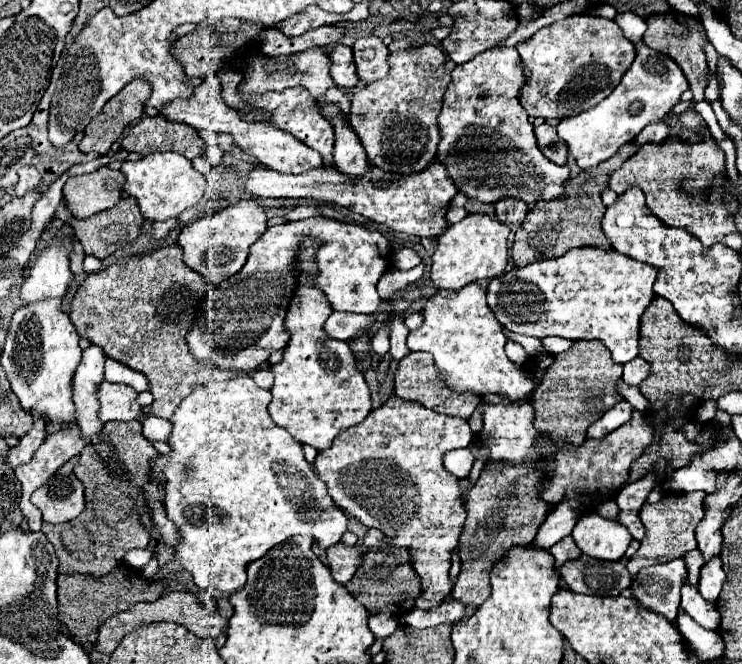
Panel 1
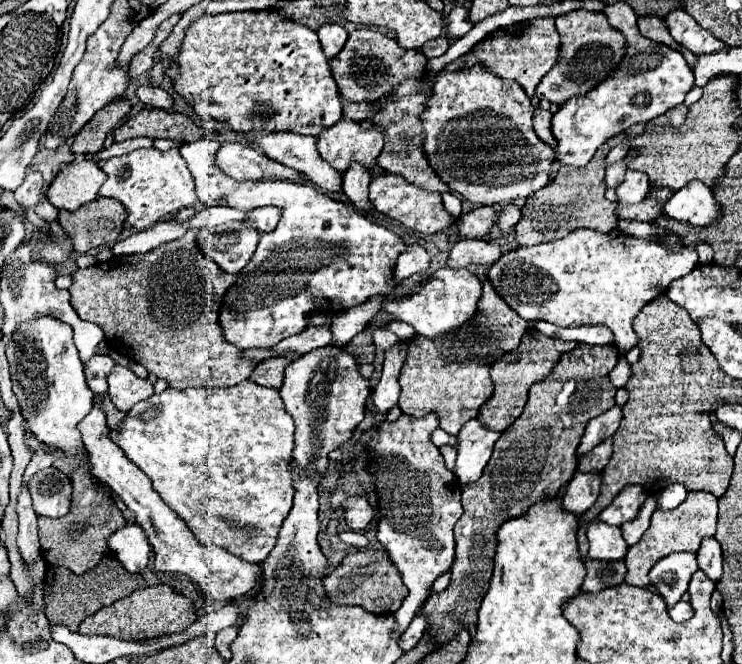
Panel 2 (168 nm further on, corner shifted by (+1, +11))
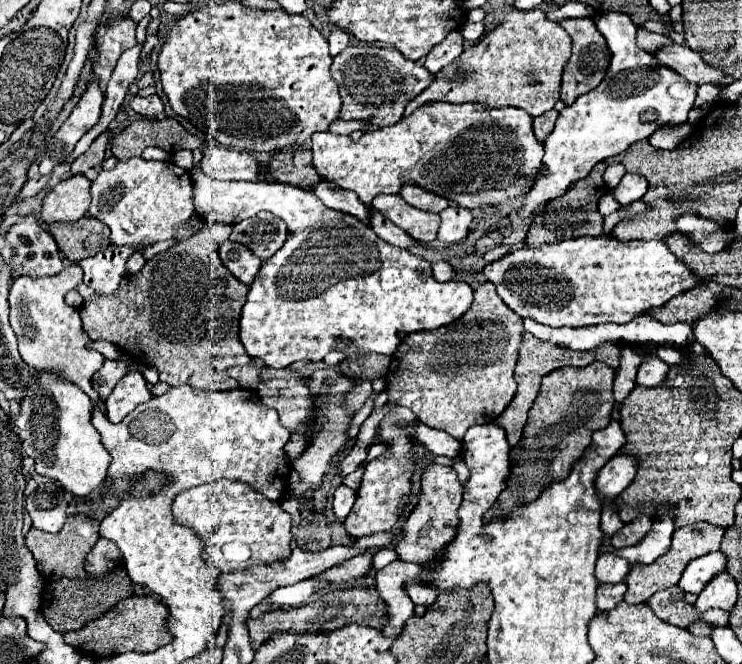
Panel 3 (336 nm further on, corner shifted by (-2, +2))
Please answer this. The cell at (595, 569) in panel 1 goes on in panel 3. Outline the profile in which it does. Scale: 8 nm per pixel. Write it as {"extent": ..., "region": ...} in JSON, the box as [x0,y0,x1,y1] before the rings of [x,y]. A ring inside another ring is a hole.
{"extent":[596,583,626,611],"region":[[[616,583],[616,585],[600,585],[596,591],[596,603],[600,611],[610,611],[614,609],[620,601],[624,601],[626,593],[626,583]]]}

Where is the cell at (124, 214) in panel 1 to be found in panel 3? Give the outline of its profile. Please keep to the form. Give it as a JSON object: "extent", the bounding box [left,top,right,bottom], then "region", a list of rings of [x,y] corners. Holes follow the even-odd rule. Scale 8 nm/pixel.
{"extent":[46,217,110,263],"region":[[[84,217],[76,223],[52,223],[46,231],[54,237],[64,257],[74,263],[92,257],[110,245],[108,227],[94,217]]]}

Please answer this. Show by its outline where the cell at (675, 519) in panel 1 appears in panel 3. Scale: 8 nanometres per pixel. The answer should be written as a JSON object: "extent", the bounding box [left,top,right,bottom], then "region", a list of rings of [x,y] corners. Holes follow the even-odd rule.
{"extent":[624,521,724,605],"region":[[[700,521],[700,523],[692,523],[692,525],[686,525],[678,531],[674,531],[674,537],[672,537],[672,547],[666,555],[662,555],[658,561],[654,561],[652,565],[646,565],[646,567],[632,567],[628,577],[626,577],[626,585],[628,585],[628,591],[626,591],[626,597],[624,601],[628,605],[640,605],[640,603],[646,603],[656,591],[660,589],[668,589],[668,587],[674,587],[678,585],[688,561],[696,559],[696,557],[702,557],[706,553],[712,553],[712,551],[718,551],[720,549],[720,541],[722,541],[722,535],[724,535],[724,529],[720,527],[714,527],[706,521]]]}

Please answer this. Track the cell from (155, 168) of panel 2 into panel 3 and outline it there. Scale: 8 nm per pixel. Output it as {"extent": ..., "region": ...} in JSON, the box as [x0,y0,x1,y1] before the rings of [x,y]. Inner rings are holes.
{"extent":[88,157,194,247],"region":[[[132,157],[130,161],[116,163],[112,169],[102,169],[90,187],[92,203],[88,215],[102,221],[110,227],[112,245],[130,245],[130,247],[148,247],[162,239],[174,239],[176,227],[184,225],[194,213],[192,205],[192,179],[190,173],[180,169],[172,161],[144,161],[142,157]]]}

